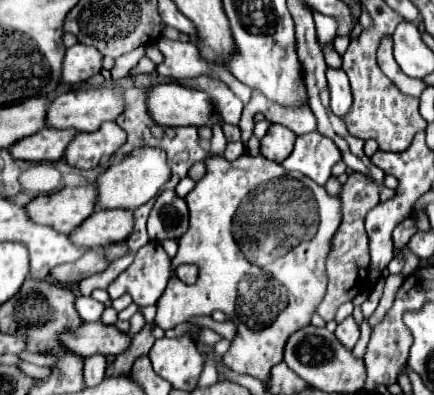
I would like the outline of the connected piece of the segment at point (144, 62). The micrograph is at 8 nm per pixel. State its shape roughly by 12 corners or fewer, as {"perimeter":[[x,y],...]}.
{"perimeter":[[149,57],[143,59],[129,71],[129,75],[153,73],[155,63]]}

